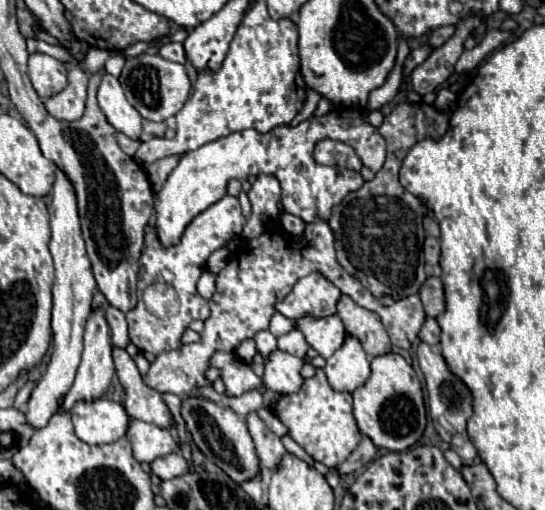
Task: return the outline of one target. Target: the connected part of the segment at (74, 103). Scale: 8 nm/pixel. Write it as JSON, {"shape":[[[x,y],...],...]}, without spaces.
{"shape":[[[64,62],[68,70],[68,84],[62,92],[50,96],[44,106],[46,110],[58,118],[58,120],[78,120],[84,114],[84,104],[86,104],[86,84],[88,84],[88,74],[76,66],[76,62]]]}

